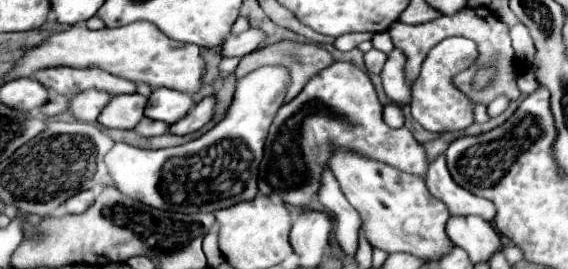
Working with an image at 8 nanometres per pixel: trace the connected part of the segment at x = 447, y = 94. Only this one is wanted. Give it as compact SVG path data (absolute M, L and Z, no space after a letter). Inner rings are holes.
M450 37L438 43L424 59L420 77L412 85L412 117L432 133L464 131L472 123L472 101L453 85L452 79L476 59L476 43L464 37Z

